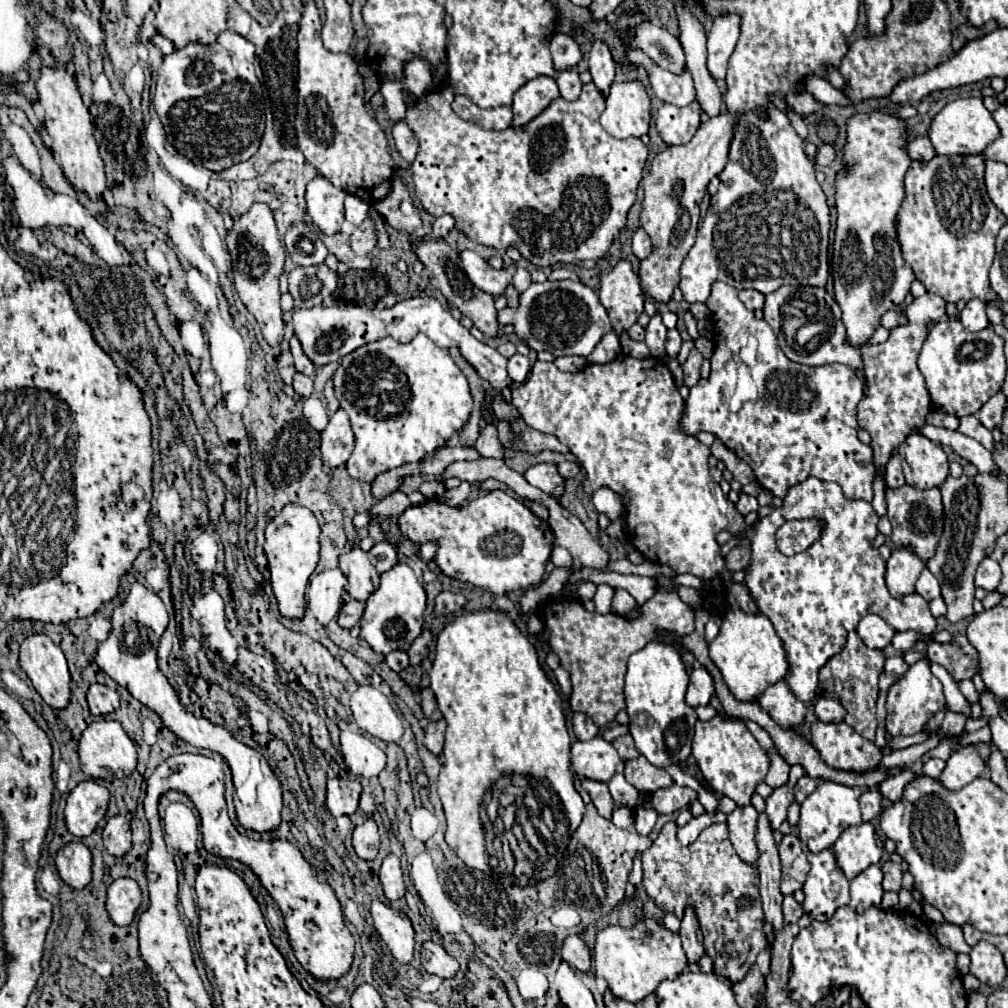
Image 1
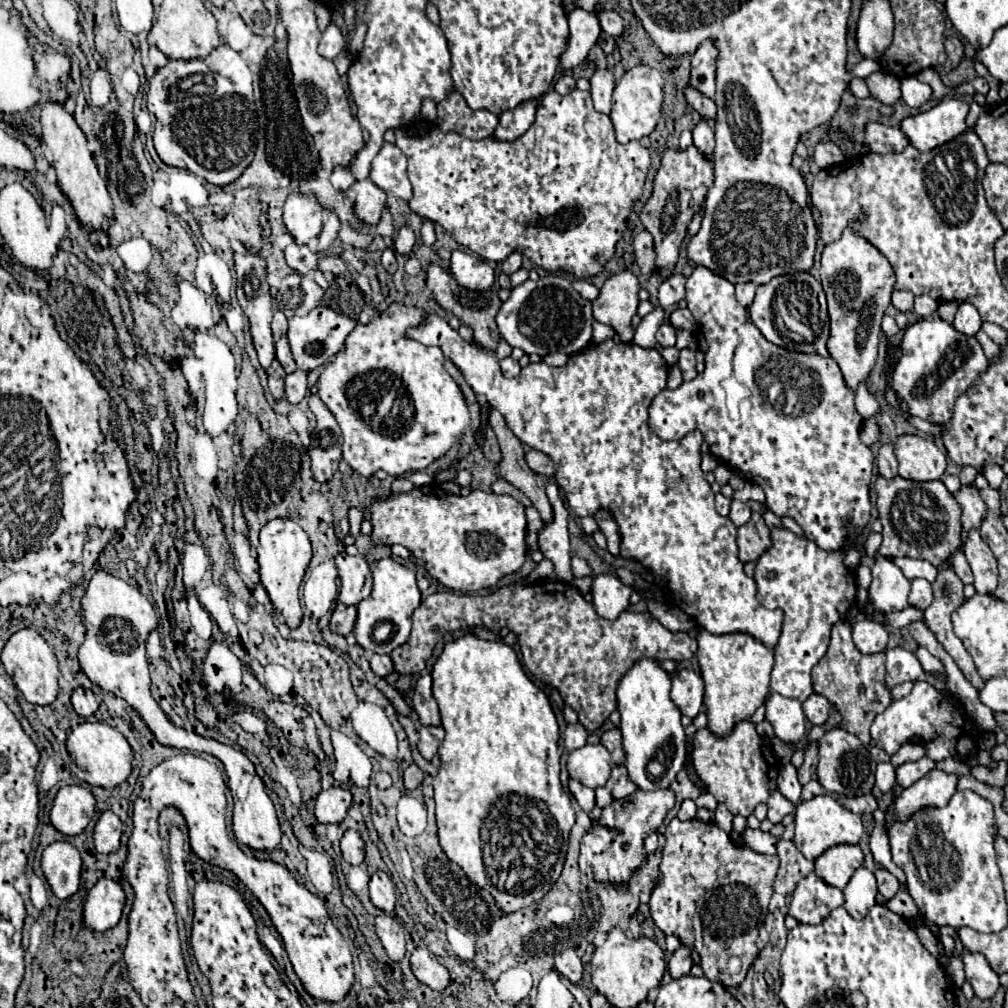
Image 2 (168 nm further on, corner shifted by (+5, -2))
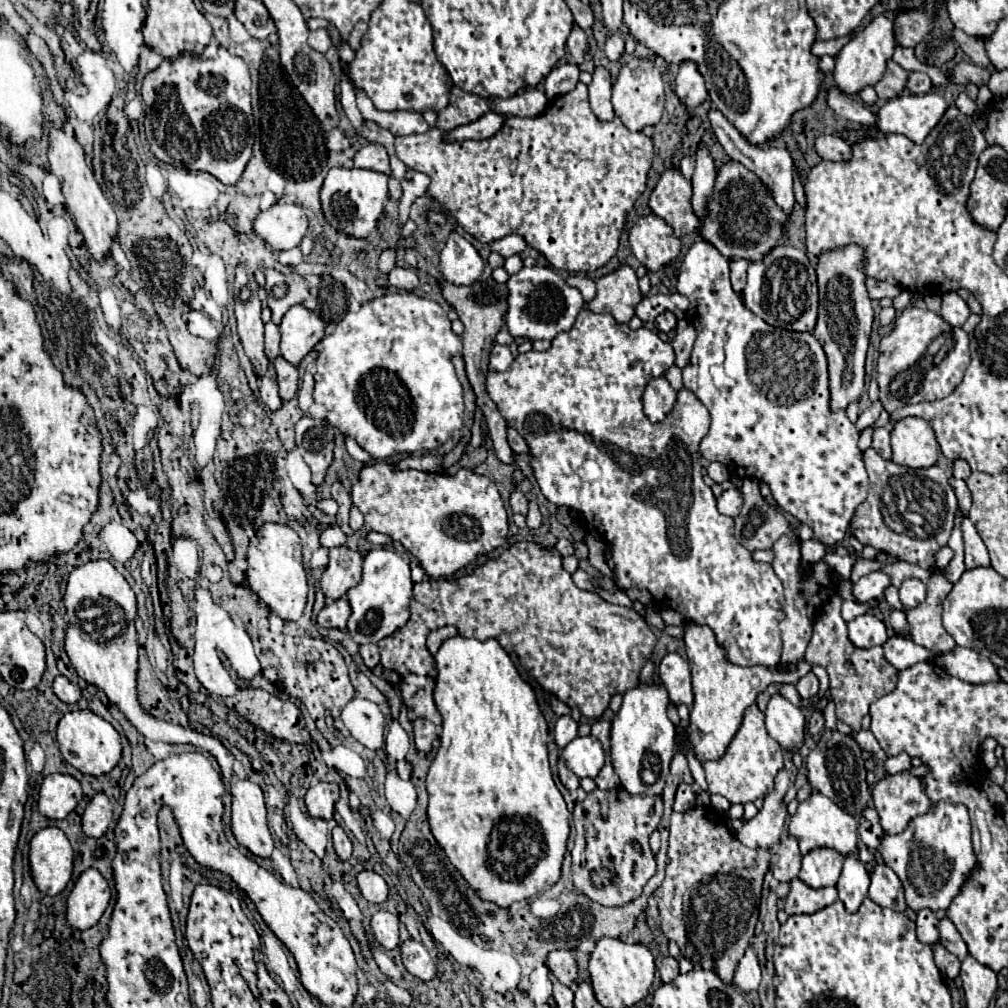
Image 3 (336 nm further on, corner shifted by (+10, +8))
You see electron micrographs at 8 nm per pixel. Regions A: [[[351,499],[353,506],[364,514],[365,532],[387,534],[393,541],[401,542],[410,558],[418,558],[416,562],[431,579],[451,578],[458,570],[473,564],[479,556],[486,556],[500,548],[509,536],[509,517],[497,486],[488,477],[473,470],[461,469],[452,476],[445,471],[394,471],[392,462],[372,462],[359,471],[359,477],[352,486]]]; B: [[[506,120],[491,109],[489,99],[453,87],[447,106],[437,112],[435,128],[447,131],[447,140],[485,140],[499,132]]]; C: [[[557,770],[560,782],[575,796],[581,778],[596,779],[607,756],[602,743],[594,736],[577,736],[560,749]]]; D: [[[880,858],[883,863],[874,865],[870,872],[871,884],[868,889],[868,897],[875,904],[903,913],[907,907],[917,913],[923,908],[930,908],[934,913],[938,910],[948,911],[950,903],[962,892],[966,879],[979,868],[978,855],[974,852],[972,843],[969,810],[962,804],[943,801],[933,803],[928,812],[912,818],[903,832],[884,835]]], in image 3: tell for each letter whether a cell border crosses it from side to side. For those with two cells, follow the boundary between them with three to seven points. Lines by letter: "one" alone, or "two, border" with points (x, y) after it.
A: one
B: two, border (490, 109), (474, 121), (458, 125), (447, 131)
C: two, border (561, 756), (565, 764), (580, 778)
D: two, border (883, 863), (899, 879), (907, 906)

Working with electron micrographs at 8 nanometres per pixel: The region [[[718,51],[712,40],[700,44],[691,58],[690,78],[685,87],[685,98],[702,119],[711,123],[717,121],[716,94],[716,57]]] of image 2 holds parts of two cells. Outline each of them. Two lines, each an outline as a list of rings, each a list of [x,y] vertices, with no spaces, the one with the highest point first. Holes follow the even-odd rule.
[[[707,40],[706,43],[699,45],[691,58],[691,75],[688,83],[700,94],[710,99],[714,99],[716,94],[715,62],[717,55],[715,44],[712,40]]]
[[[690,83],[685,87],[685,98],[693,110],[696,110],[702,119],[707,119],[711,123],[717,121],[717,108],[714,99],[707,98],[692,88]]]

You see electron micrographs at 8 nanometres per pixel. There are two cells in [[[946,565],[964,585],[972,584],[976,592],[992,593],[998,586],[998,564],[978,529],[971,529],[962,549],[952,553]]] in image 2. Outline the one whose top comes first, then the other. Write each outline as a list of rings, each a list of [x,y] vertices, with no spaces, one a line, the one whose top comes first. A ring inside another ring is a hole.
[[[971,529],[962,549],[974,576],[973,587],[979,593],[992,593],[998,586],[998,564],[978,529]]]
[[[957,550],[956,553],[952,553],[952,556],[947,559],[946,565],[957,574],[958,578],[963,581],[964,585],[972,584],[972,582],[974,582],[970,564],[967,563],[963,551]]]

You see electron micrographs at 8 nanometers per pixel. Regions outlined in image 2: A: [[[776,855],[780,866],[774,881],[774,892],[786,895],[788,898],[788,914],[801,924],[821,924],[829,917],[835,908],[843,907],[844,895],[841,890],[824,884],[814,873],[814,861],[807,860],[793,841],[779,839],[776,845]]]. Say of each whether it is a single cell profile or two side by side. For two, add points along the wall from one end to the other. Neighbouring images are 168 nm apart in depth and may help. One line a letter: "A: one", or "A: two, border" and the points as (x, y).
A: two, border (813, 873), (809, 872), (803, 877), (788, 896)

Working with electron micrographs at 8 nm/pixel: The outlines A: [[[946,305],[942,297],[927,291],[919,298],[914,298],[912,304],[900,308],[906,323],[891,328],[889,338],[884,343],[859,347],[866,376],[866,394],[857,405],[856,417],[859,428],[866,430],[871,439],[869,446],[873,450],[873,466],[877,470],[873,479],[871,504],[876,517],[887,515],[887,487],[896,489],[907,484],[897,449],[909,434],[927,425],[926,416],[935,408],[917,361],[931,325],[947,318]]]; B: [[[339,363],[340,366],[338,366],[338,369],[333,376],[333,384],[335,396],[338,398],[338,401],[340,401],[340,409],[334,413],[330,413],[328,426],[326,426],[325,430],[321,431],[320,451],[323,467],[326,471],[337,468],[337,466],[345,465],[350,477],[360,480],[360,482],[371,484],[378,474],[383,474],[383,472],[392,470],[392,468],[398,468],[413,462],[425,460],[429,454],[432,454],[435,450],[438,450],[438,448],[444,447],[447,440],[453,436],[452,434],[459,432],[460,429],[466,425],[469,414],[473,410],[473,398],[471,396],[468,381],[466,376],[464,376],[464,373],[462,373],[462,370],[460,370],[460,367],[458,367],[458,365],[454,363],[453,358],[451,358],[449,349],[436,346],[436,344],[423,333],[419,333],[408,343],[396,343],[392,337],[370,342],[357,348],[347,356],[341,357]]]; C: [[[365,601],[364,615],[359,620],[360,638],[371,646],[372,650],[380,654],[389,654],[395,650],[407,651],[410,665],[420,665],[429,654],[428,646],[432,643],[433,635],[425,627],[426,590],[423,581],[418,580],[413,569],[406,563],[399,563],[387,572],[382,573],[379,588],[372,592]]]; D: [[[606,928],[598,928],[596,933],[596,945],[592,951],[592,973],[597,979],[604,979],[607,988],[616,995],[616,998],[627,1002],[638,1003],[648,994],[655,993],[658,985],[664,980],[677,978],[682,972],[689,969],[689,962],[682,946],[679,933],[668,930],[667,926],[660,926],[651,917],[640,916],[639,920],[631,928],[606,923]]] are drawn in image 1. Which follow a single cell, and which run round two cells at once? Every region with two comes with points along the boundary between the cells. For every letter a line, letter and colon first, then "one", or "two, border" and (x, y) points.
A: two, border (896, 451), (884, 466), (884, 480), (887, 486)
B: two, border (340, 406), (348, 416), (355, 438), (353, 449), (345, 465)
C: two, border (425, 627), (407, 648), (407, 651)
D: one

